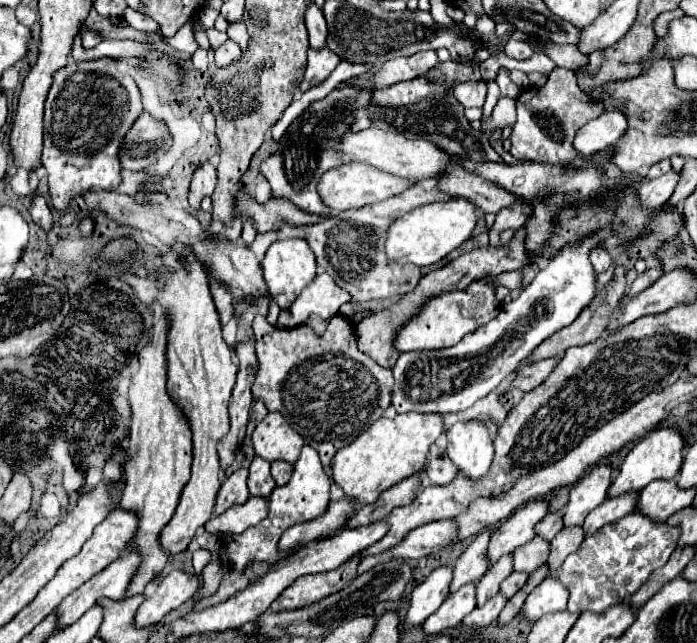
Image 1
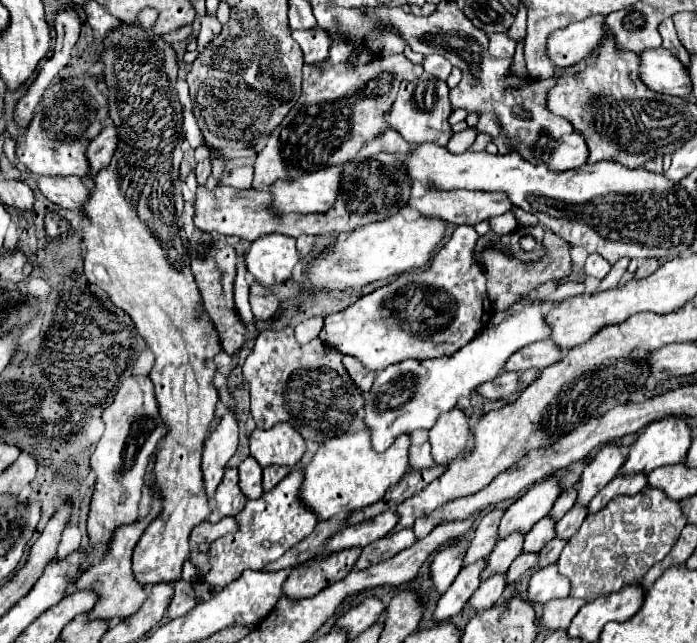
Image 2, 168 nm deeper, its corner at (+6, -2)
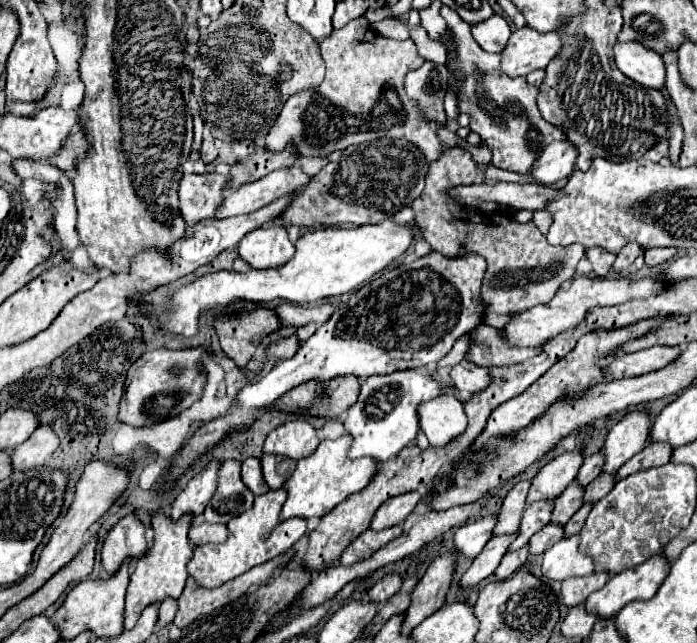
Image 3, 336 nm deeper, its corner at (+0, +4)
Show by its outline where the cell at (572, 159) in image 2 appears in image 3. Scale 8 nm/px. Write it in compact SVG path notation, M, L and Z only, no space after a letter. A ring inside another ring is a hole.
M553 141L535 159L535 165L531 165L531 177L537 185L553 185L573 173L575 159L575 147L569 141Z

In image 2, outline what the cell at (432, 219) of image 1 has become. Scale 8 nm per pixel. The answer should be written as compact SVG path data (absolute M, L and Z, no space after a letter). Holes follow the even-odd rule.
M399 213L383 221L357 227L331 247L317 253L315 261L307 267L307 279L311 285L325 291L335 289L359 289L375 281L387 281L411 269L423 269L445 237L445 221L435 217L419 217L415 221L403 219Z

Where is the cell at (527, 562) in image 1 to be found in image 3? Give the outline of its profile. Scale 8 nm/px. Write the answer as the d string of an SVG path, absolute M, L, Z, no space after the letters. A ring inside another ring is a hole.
M571 481L567 485L567 489L557 497L551 521L559 523L559 525L565 525L579 511L579 507L583 505L583 493L585 493L585 489L575 485L575 481Z

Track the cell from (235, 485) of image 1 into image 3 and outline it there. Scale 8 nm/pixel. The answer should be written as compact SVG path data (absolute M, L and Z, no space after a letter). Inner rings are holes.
M225 461L219 469L217 491L211 497L203 517L207 523L227 523L231 517L237 517L251 509L253 493L241 481L241 463Z

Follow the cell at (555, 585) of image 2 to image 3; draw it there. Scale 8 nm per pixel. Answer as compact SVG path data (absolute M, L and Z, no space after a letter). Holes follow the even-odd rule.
M579 535L563 537L543 555L543 577L563 581L569 577L583 577L595 571L591 557L581 557Z

